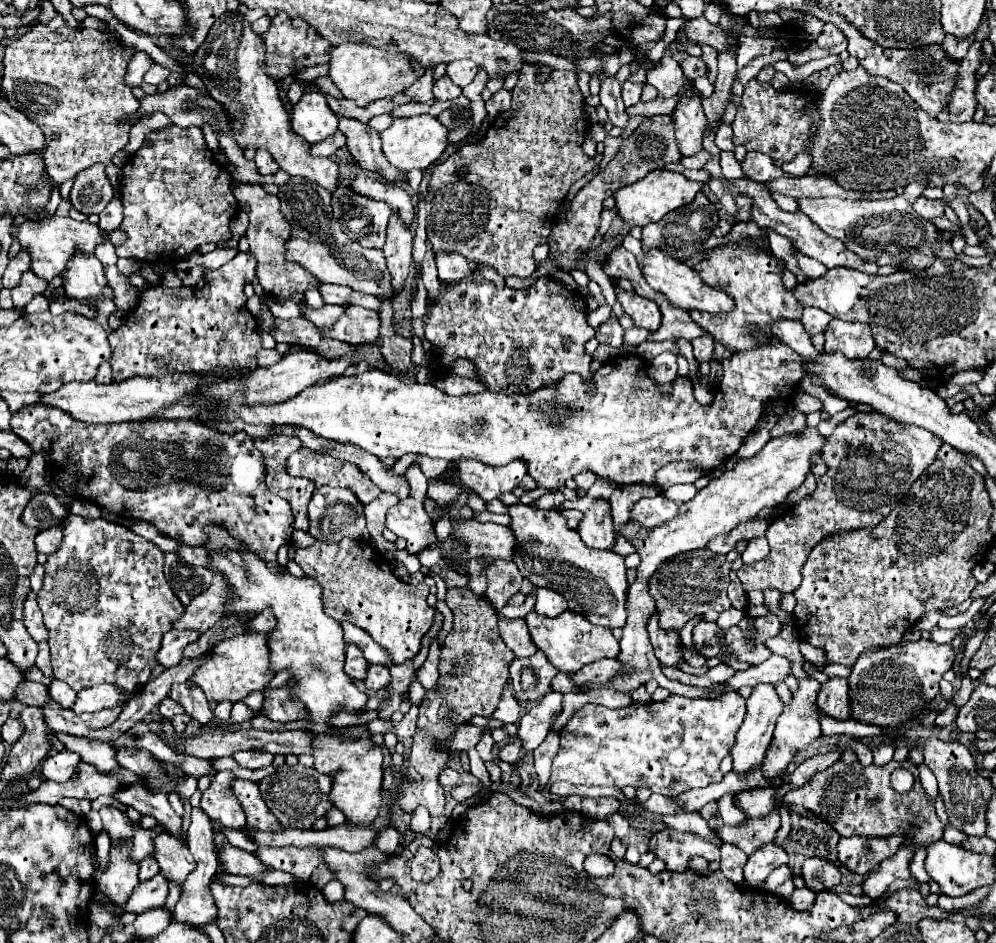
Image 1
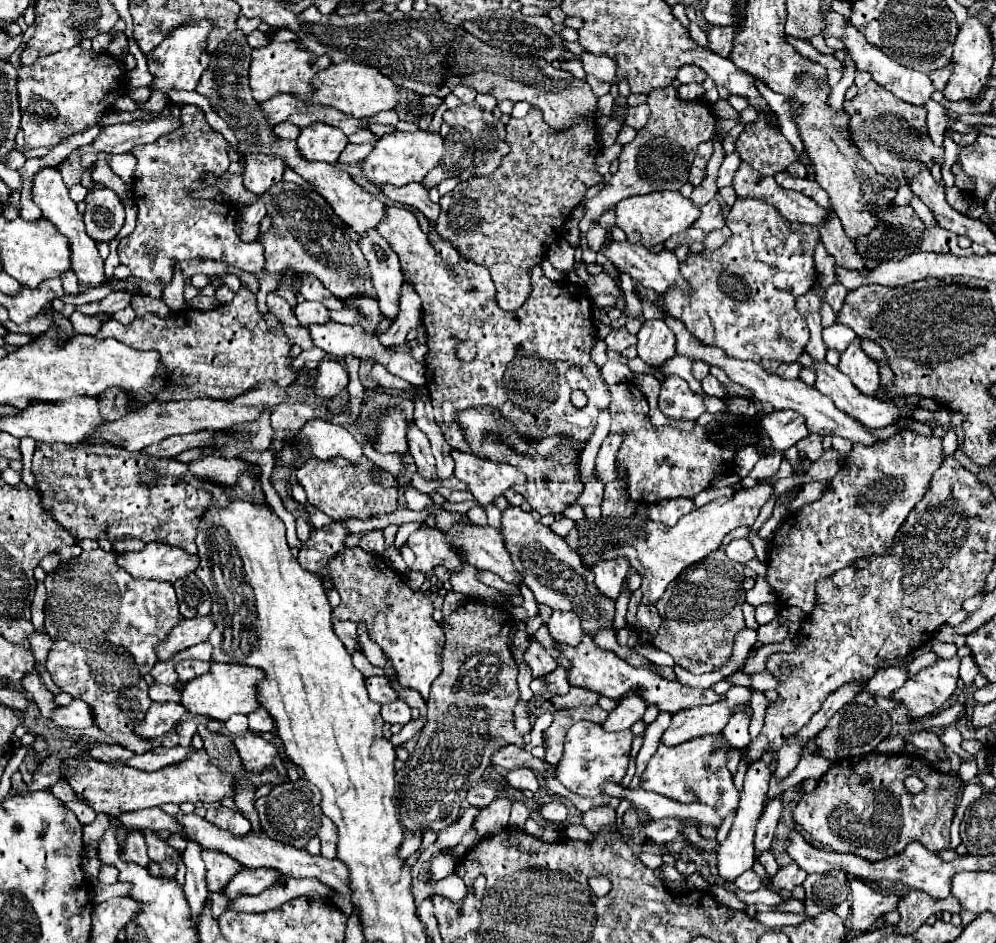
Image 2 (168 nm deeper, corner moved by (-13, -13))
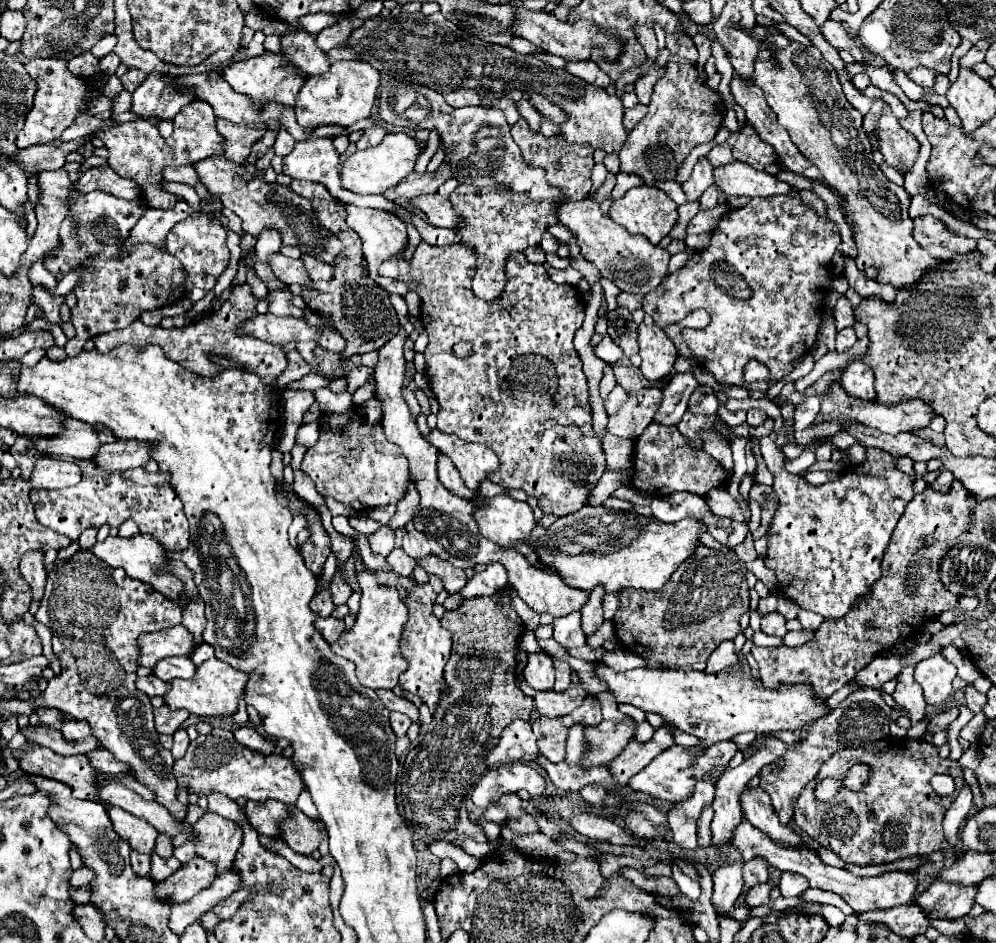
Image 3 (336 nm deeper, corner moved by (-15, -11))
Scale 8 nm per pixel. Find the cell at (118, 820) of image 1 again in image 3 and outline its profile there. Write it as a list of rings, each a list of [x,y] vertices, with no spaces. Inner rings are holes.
[[[132,850],[132,868],[134,868],[134,872],[148,874],[150,872],[150,856]]]

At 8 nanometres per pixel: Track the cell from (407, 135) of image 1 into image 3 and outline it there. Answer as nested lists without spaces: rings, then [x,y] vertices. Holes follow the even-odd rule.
[[[390,132],[384,140],[368,150],[354,152],[342,166],[342,186],[356,194],[384,194],[388,188],[400,184],[408,174],[414,172],[414,164],[424,150],[420,142],[404,132]]]

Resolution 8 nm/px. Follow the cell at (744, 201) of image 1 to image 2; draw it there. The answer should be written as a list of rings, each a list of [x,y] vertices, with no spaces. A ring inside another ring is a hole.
[[[738,198],[736,204],[730,208],[728,216],[726,216],[726,226],[732,230],[732,236],[730,240],[726,240],[718,250],[700,250],[696,254],[688,254],[684,262],[680,262],[680,274],[682,278],[688,282],[690,286],[690,292],[686,294],[682,288],[676,288],[672,286],[668,292],[662,292],[660,294],[660,300],[658,304],[674,318],[678,318],[680,322],[684,322],[686,330],[690,330],[690,334],[694,334],[694,338],[706,346],[716,346],[720,350],[726,352],[726,356],[730,358],[736,358],[736,360],[752,360],[756,364],[760,364],[764,370],[770,370],[770,372],[776,372],[776,368],[784,362],[796,362],[796,358],[804,352],[806,344],[808,344],[808,338],[810,338],[810,332],[808,332],[808,326],[806,326],[806,320],[804,316],[796,310],[796,298],[806,294],[814,284],[816,284],[816,268],[814,268],[814,248],[816,244],[820,242],[820,232],[814,230],[814,226],[800,226],[800,230],[792,230],[788,220],[782,218],[782,214],[778,214],[778,210],[774,210],[774,206],[762,202],[762,200],[750,200],[750,198]]]

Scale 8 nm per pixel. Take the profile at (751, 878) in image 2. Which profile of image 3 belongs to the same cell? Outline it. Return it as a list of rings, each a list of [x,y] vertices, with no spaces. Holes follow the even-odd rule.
[[[756,884],[756,886],[752,886],[752,888],[746,892],[744,900],[746,900],[746,906],[750,906],[750,908],[768,904],[768,902],[770,902],[770,886],[768,886],[768,884]]]

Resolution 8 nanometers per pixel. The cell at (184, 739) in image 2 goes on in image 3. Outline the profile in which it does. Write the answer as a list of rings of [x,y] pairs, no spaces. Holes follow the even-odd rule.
[[[184,728],[176,730],[176,734],[174,734],[174,746],[172,746],[172,756],[174,756],[174,760],[178,760],[180,756],[184,756],[184,754],[186,754],[188,742],[190,742],[190,740],[188,740],[186,730],[184,730]]]

